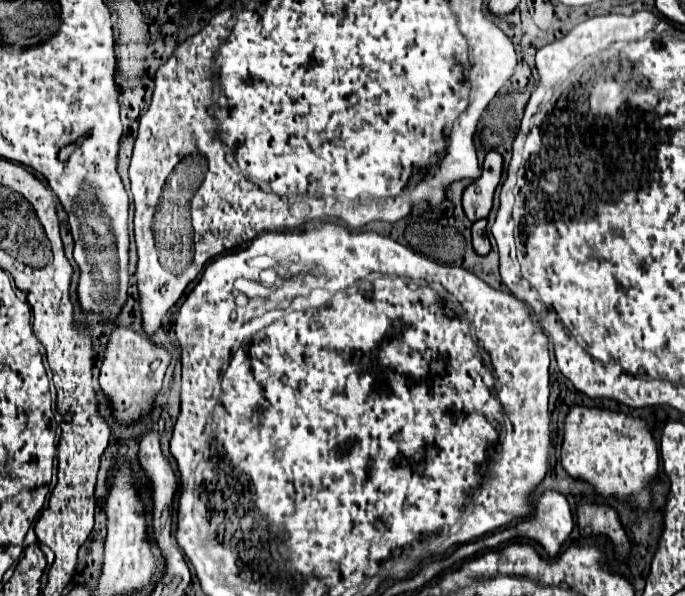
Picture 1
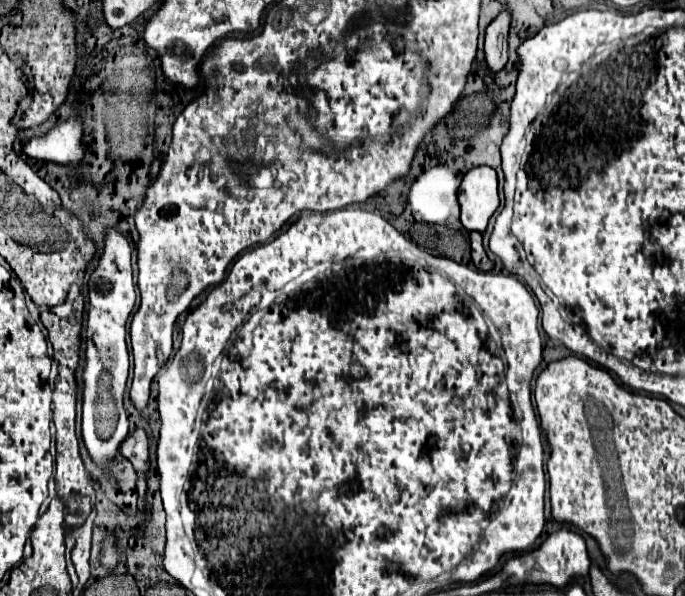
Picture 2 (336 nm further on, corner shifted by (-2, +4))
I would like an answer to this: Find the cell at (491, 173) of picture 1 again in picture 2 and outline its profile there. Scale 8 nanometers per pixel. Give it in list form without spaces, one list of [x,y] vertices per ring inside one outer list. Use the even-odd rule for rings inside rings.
[[[477,166],[469,170],[459,186],[461,224],[467,230],[485,232],[491,214],[499,206],[497,174],[489,166]]]

